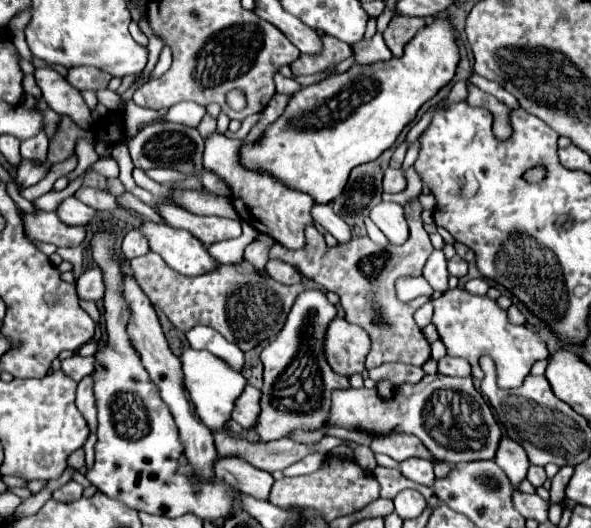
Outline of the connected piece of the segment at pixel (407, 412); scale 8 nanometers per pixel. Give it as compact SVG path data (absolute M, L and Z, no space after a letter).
M423 376L423 380L417 384L401 384L391 400L381 400L377 390L369 388L337 390L333 392L329 424L365 430L371 434L407 432L417 436L433 454L433 458L447 460L451 464L495 458L497 446L501 442L501 428L491 412L491 406L485 404L483 394L475 390L471 376Z

